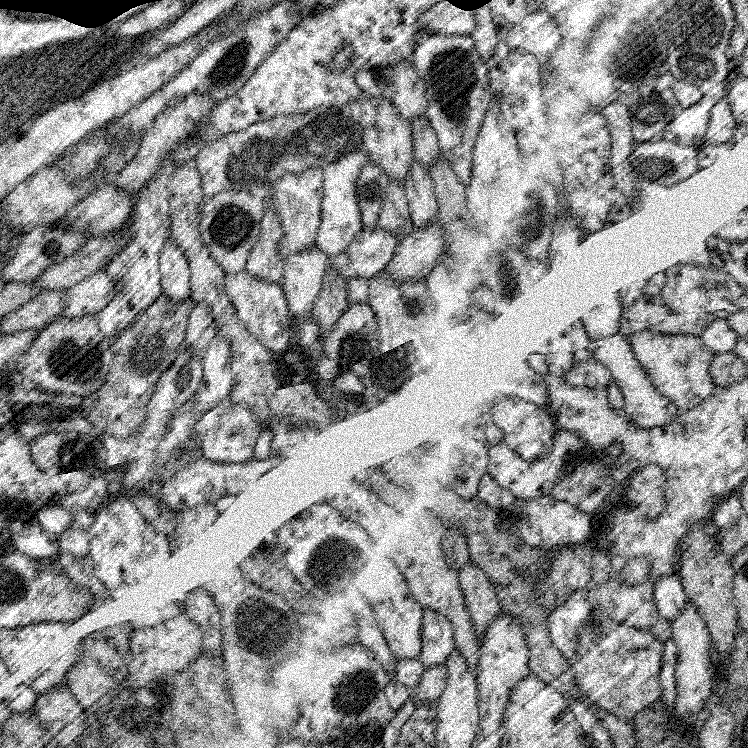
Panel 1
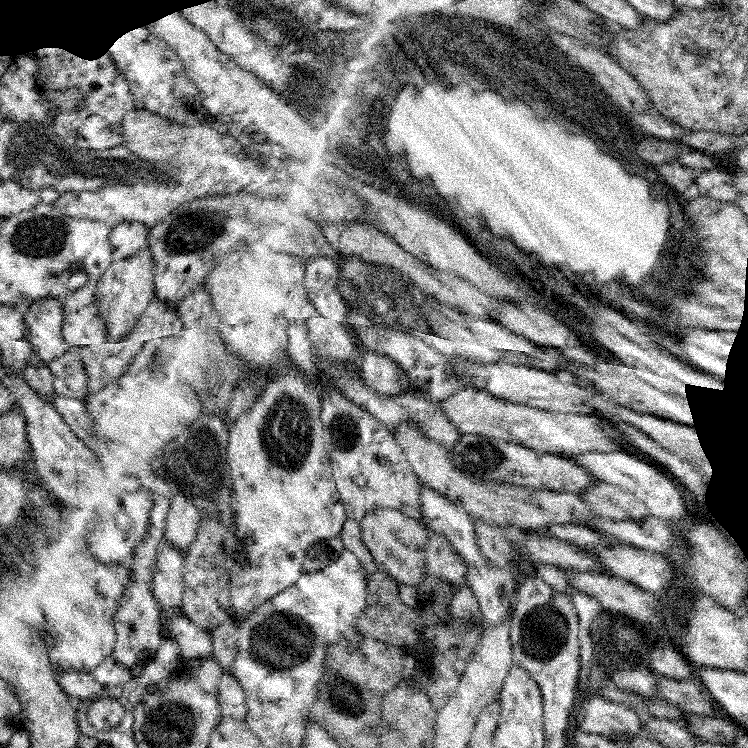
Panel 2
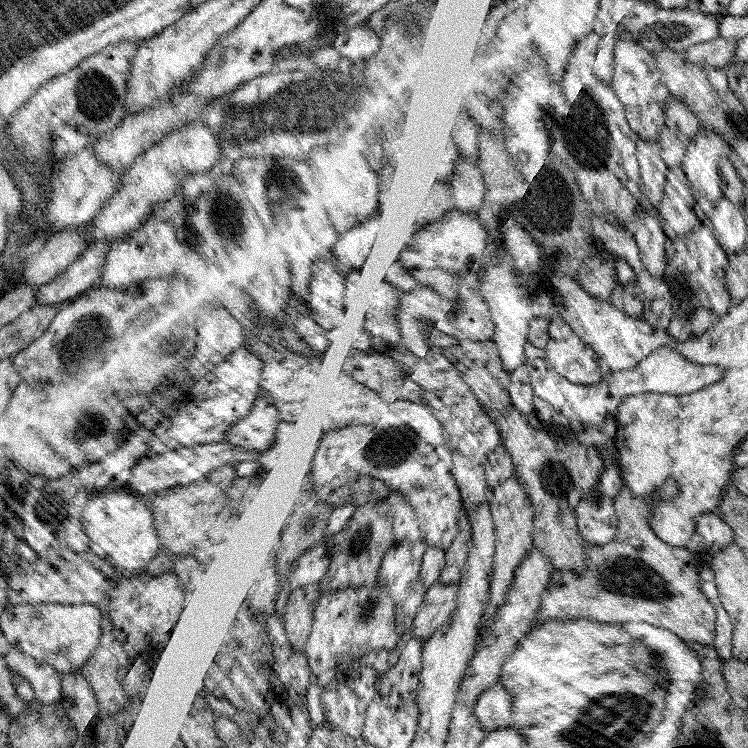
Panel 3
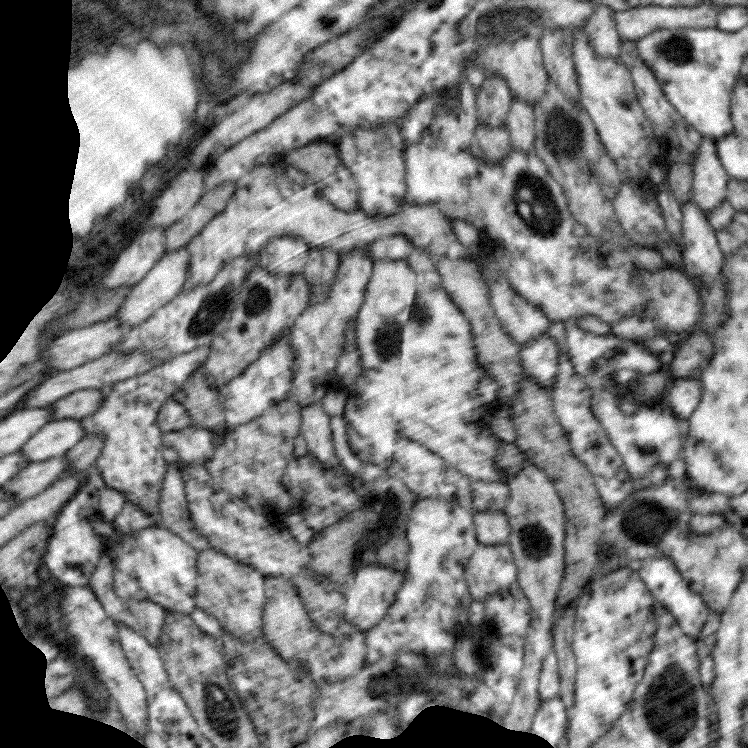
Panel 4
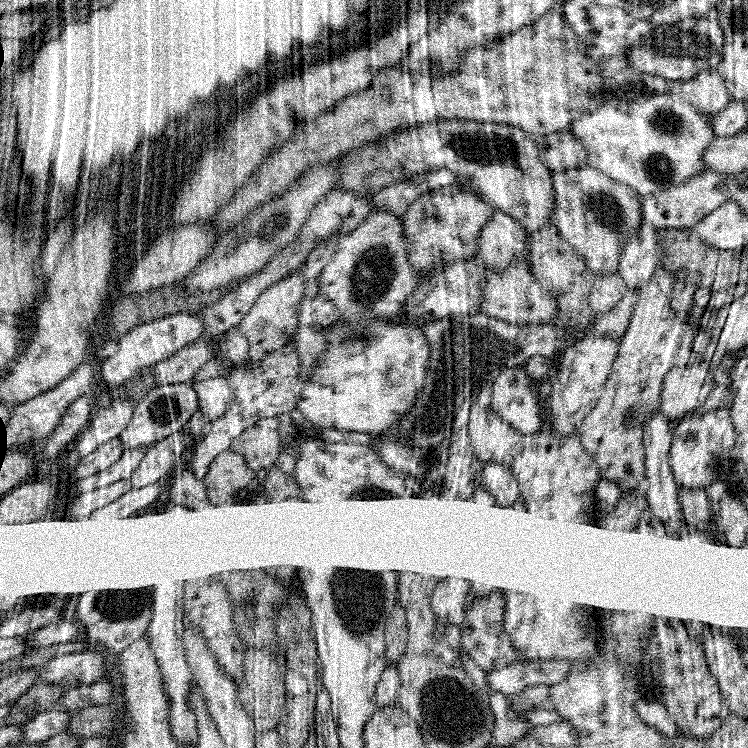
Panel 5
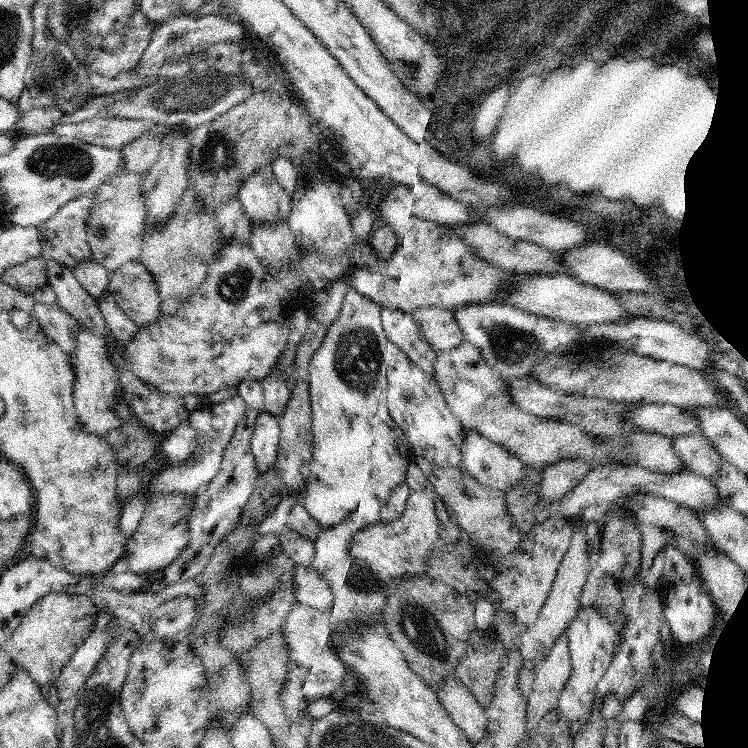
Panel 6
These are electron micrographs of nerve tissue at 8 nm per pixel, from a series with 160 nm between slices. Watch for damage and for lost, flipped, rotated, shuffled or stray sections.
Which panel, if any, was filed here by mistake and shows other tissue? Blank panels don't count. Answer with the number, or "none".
none

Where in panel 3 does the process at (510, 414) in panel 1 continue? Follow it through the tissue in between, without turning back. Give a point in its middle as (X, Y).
(571, 358)

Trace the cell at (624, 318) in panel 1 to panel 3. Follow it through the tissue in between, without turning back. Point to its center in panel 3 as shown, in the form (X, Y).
(679, 208)

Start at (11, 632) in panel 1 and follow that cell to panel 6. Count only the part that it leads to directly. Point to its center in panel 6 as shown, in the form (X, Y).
(591, 645)

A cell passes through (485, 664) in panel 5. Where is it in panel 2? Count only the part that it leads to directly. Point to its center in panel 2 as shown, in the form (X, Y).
(136, 625)

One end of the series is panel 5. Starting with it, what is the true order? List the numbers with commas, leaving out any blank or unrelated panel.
5, 2, 6, 4, 3, 1

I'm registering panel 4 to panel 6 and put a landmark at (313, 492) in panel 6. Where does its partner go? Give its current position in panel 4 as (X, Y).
(486, 437)

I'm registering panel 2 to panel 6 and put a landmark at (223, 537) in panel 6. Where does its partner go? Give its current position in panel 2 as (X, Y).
(141, 641)

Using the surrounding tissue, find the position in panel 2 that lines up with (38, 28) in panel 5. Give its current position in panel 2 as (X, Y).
(618, 151)

